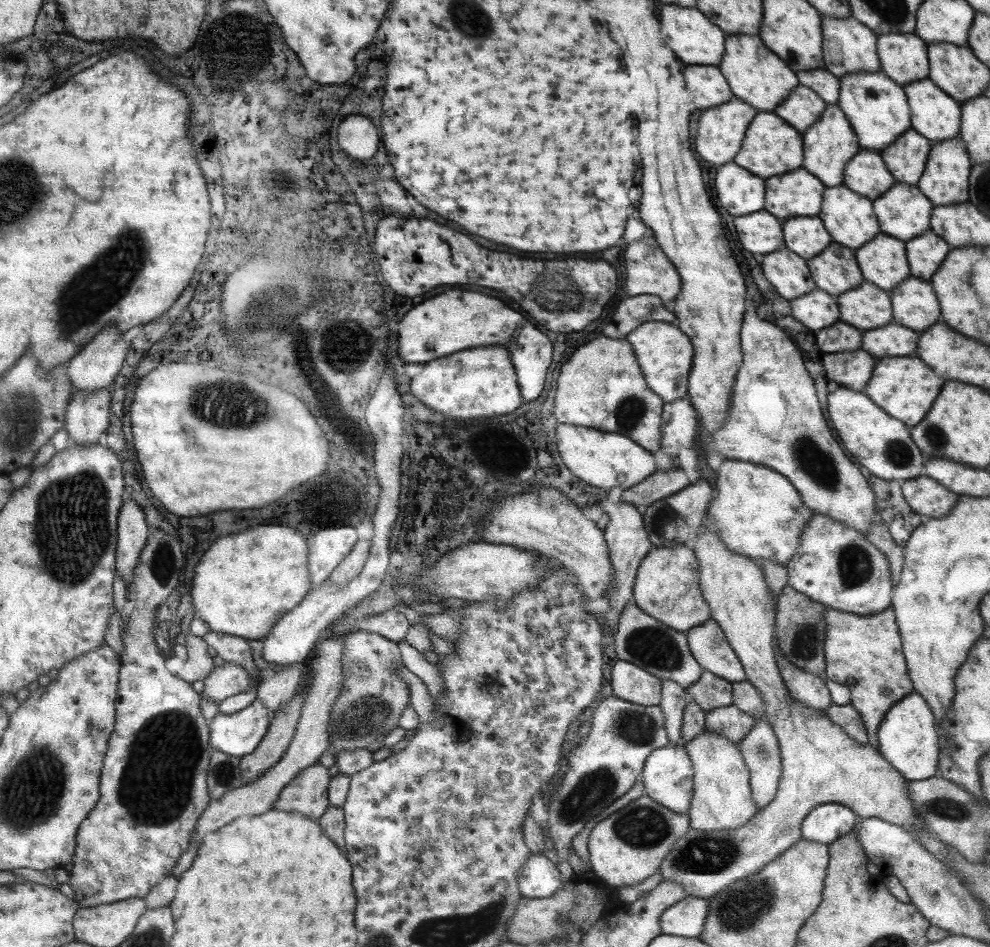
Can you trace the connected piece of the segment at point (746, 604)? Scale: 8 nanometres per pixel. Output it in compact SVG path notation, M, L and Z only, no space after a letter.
M702 529L698 538L696 539L695 545L692 547L695 551L697 558L701 564L701 573L700 573L700 587L703 591L705 601L709 603L709 606L712 610L712 618L721 625L721 629L725 631L725 635L728 638L728 642L733 647L733 650L737 653L737 657L741 659L741 662L744 664L746 678L750 681L762 695L763 701L766 705L766 714L764 719L773 726L773 729L777 733L777 738L780 740L781 747L781 762L784 764L784 773L782 774L780 780L780 788L777 790L777 796L773 798L773 801L764 808L757 810L757 813L746 822L745 825L738 827L737 829L732 830L696 830L690 825L689 832L681 838L680 841L677 841L673 846L673 849L669 852L669 856L665 859L659 872L663 876L663 881L674 881L679 885L684 887L684 890L689 894L689 896L706 898L709 899L713 897L716 893L720 893L725 886L732 885L734 881L744 878L745 876L757 873L759 870L765 868L770 861L781 856L785 850L788 850L792 845L796 844L803 838L801 826L808 816L809 812L812 809L816 809L818 805L825 805L830 803L838 803L842 806L850 807L850 810L853 810L857 813L859 818L881 818L885 819L886 822L897 823L898 826L905 828L910 833L922 843L922 846L926 847L926 850L929 850L932 854L937 855L939 859L942 860L948 865L946 857L944 856L947 852L946 847L948 844L941 842L940 838L936 838L933 834L930 834L923 828L921 824L921 815L917 814L916 806L913 806L912 799L909 798L909 789L908 781L906 781L905 776L897 770L896 767L892 764L878 751L876 746L871 744L861 744L857 742L856 738L850 738L850 735L844 727L838 726L837 723L834 723L832 719L825 714L825 712L820 712L819 709L814 709L806 706L802 706L800 702L795 702L792 699L792 695L789 694L788 687L785 686L784 678L781 677L780 667L777 665L776 659L776 647L774 642L776 641L776 616L777 616L777 599L773 595L773 591L770 590L769 583L766 582L765 572L762 570L761 566L758 566L758 563L755 560L748 558L748 556L742 554L736 554L726 546L726 543L714 532L713 530Z

